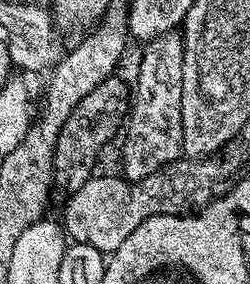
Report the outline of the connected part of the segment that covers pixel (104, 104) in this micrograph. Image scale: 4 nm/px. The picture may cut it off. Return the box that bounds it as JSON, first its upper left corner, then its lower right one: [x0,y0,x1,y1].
[53,75,131,202]

